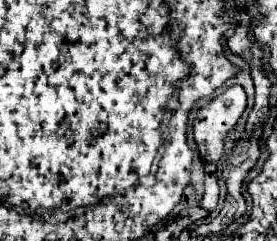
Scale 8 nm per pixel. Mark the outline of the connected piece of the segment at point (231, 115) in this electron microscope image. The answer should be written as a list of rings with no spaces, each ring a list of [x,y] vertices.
[[[233,86],[229,90],[225,90],[221,96],[217,96],[213,102],[209,102],[205,108],[199,110],[197,118],[195,118],[195,128],[193,128],[193,134],[195,134],[195,142],[197,142],[197,148],[199,148],[199,154],[205,162],[205,170],[207,170],[207,178],[205,178],[205,196],[201,200],[201,206],[207,208],[207,210],[215,210],[217,202],[219,202],[219,180],[215,176],[215,170],[217,170],[217,164],[223,156],[223,142],[225,142],[225,136],[227,132],[231,132],[235,128],[235,124],[239,122],[241,114],[245,112],[247,108],[247,94],[241,86]]]

